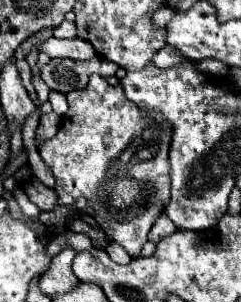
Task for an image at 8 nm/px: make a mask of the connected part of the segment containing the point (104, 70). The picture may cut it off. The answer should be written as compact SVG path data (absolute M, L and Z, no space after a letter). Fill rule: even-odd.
M101 55L89 61L73 61L73 59L51 59L47 65L41 67L41 79L49 85L49 89L59 93L69 93L73 89L81 89L87 85L93 73L101 77L115 75L119 67Z

